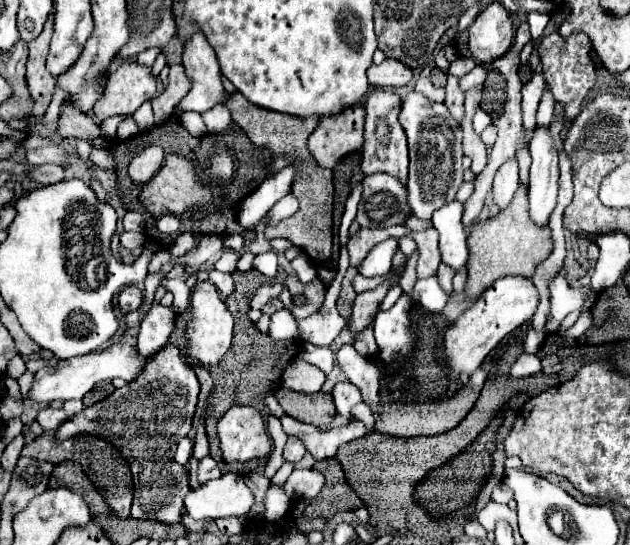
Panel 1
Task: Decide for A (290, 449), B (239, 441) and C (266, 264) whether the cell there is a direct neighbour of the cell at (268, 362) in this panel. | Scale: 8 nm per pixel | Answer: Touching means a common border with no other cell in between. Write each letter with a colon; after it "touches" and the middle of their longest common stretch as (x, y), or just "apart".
A: apart
B: touches (229, 409)
C: touches (260, 272)

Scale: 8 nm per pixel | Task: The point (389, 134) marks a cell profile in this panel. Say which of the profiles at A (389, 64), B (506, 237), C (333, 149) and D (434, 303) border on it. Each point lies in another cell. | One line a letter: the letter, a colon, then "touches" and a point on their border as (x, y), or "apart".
A: touches (381, 87)
B: apart
C: touches (364, 126)
D: apart

